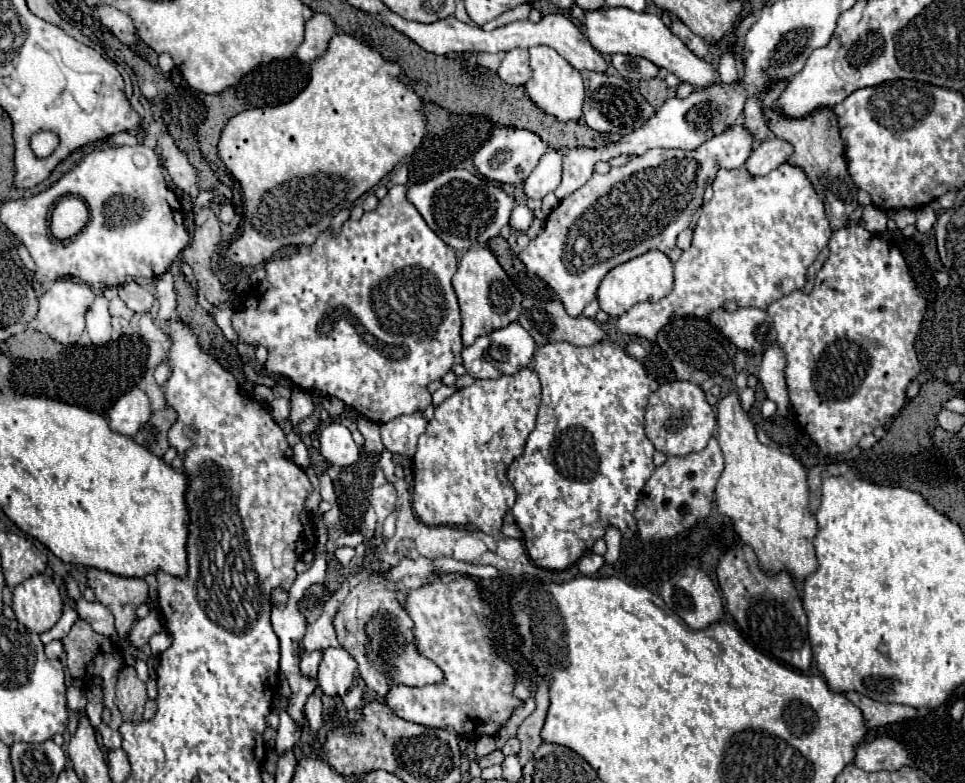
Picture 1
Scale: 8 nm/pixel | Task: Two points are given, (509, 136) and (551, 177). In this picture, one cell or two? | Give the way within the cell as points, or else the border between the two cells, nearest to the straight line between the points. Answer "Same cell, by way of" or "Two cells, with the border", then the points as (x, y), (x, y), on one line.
Two cells, with the border (524, 184), (525, 179), (535, 170), (541, 157), (543, 157), (549, 147)

